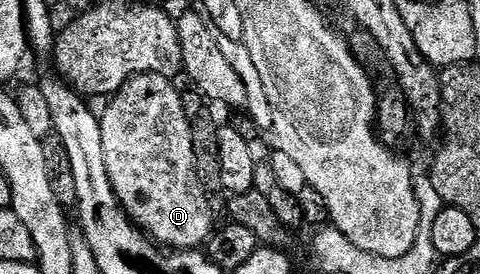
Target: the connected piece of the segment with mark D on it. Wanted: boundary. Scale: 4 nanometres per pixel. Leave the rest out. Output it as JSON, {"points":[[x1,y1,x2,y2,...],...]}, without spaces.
{"points":[[139,74,120,89,117,94,109,97,109,107,101,115,100,127,102,128,102,156,106,156,106,172,110,176,110,184,122,204,122,208,128,213,128,217,152,239,153,242,161,247,170,250,194,250,203,247,203,242,212,234,212,210,208,207,210,195,205,190,200,177,196,171,196,157,194,156,194,140,192,139,192,123,189,122,184,111,184,100,181,91,176,91,173,79,162,76,161,74]]}

